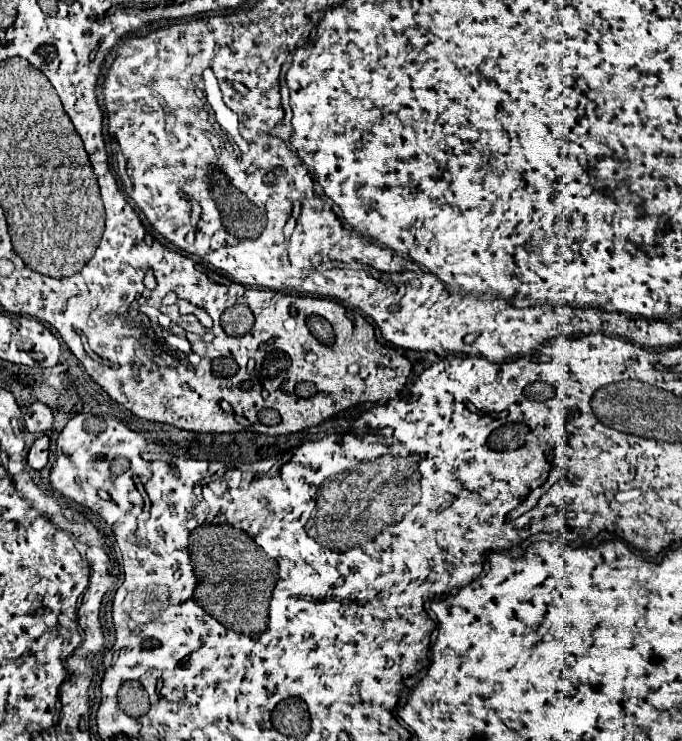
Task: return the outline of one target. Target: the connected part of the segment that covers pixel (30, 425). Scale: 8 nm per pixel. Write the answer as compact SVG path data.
M32 403L28 409L26 409L26 415L24 415L24 425L26 429L40 437L44 433L48 433L52 429L52 423L54 423L54 417L52 417L52 411L48 405L44 403Z

